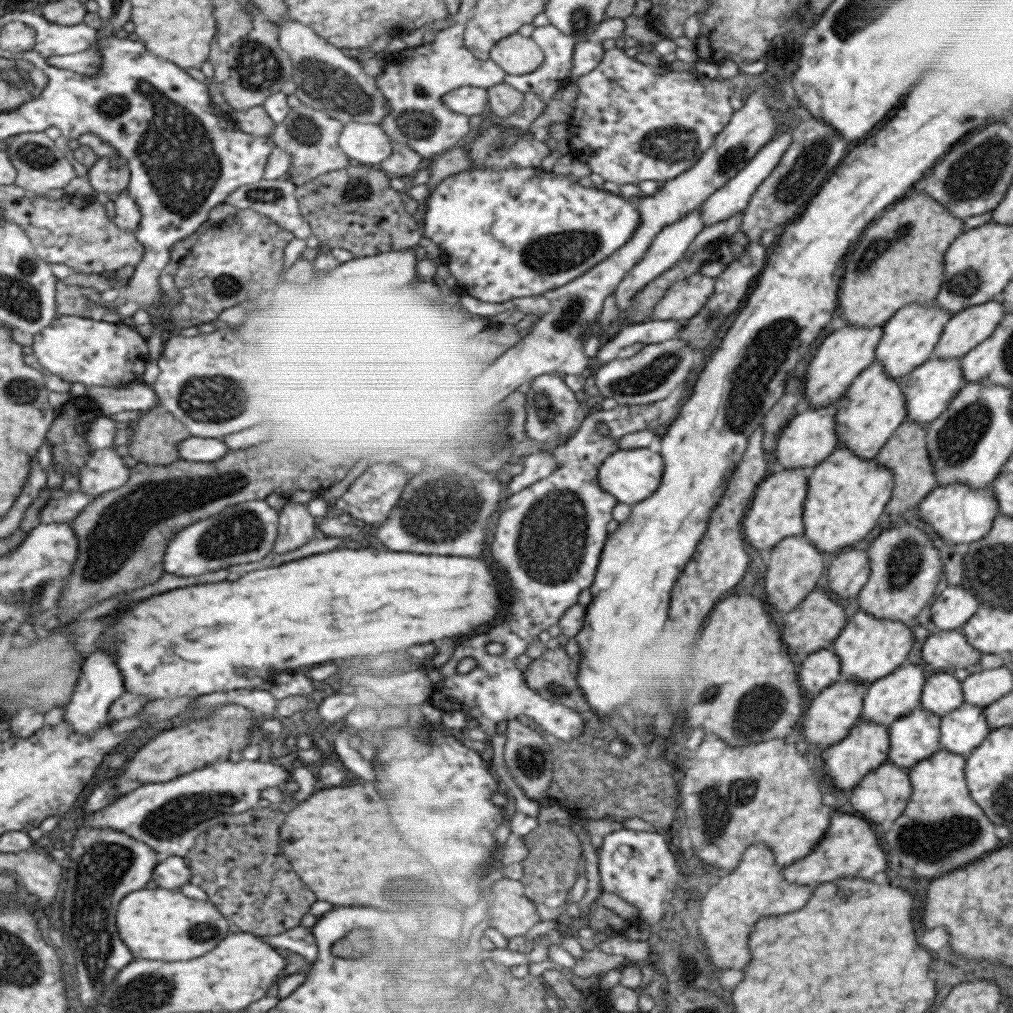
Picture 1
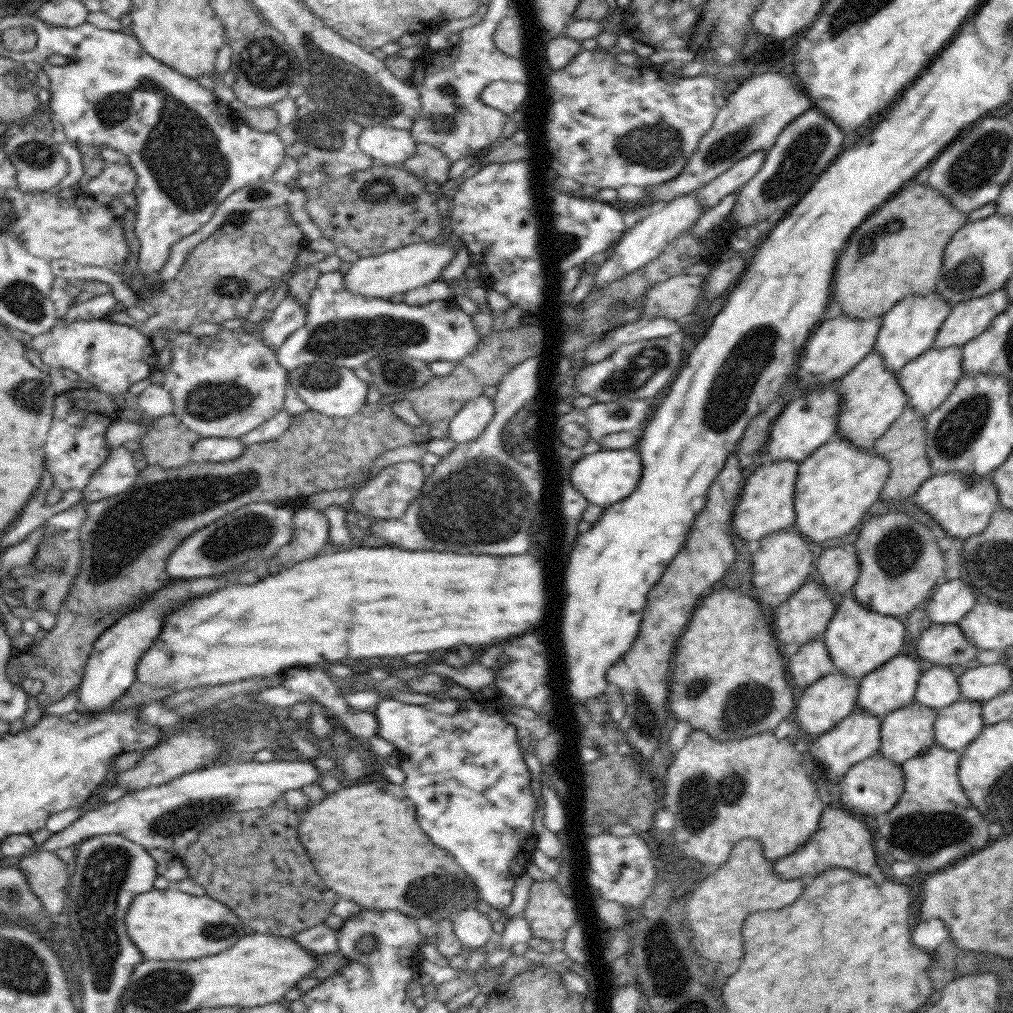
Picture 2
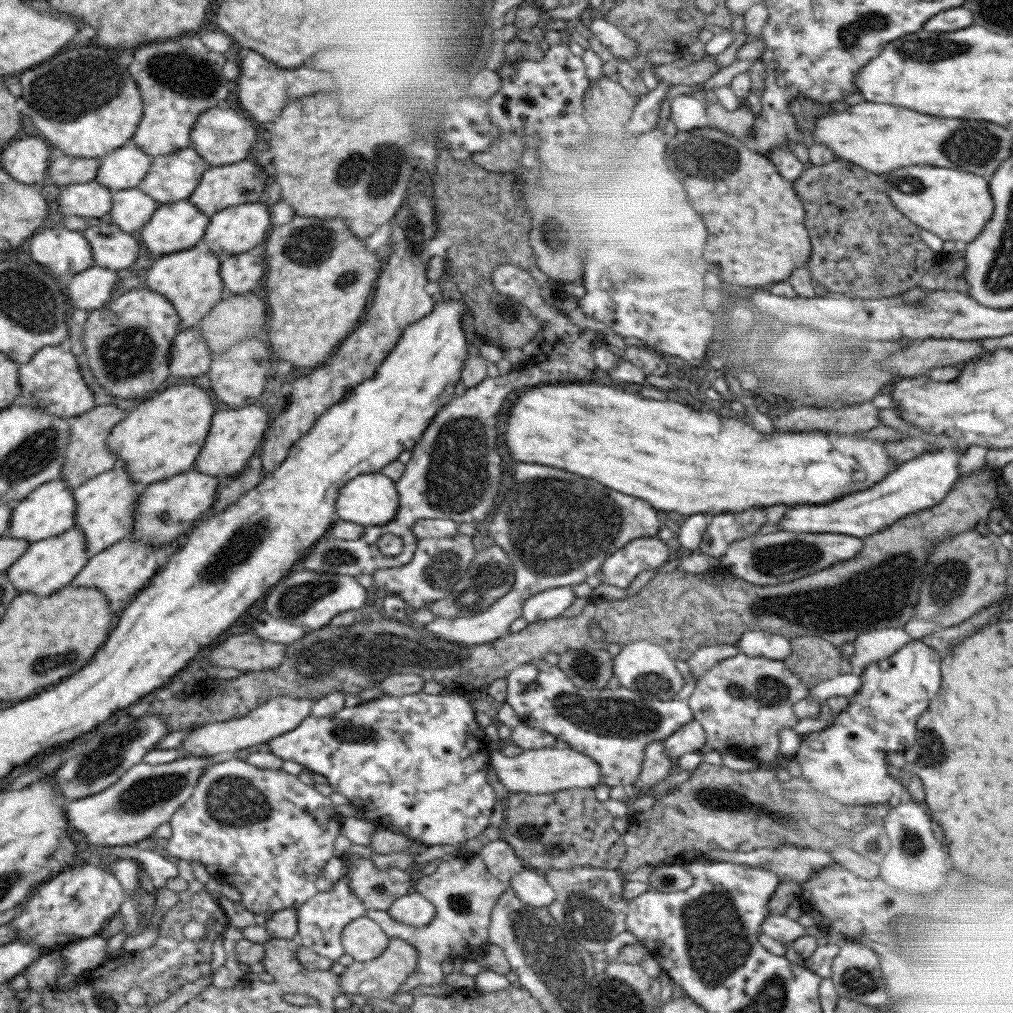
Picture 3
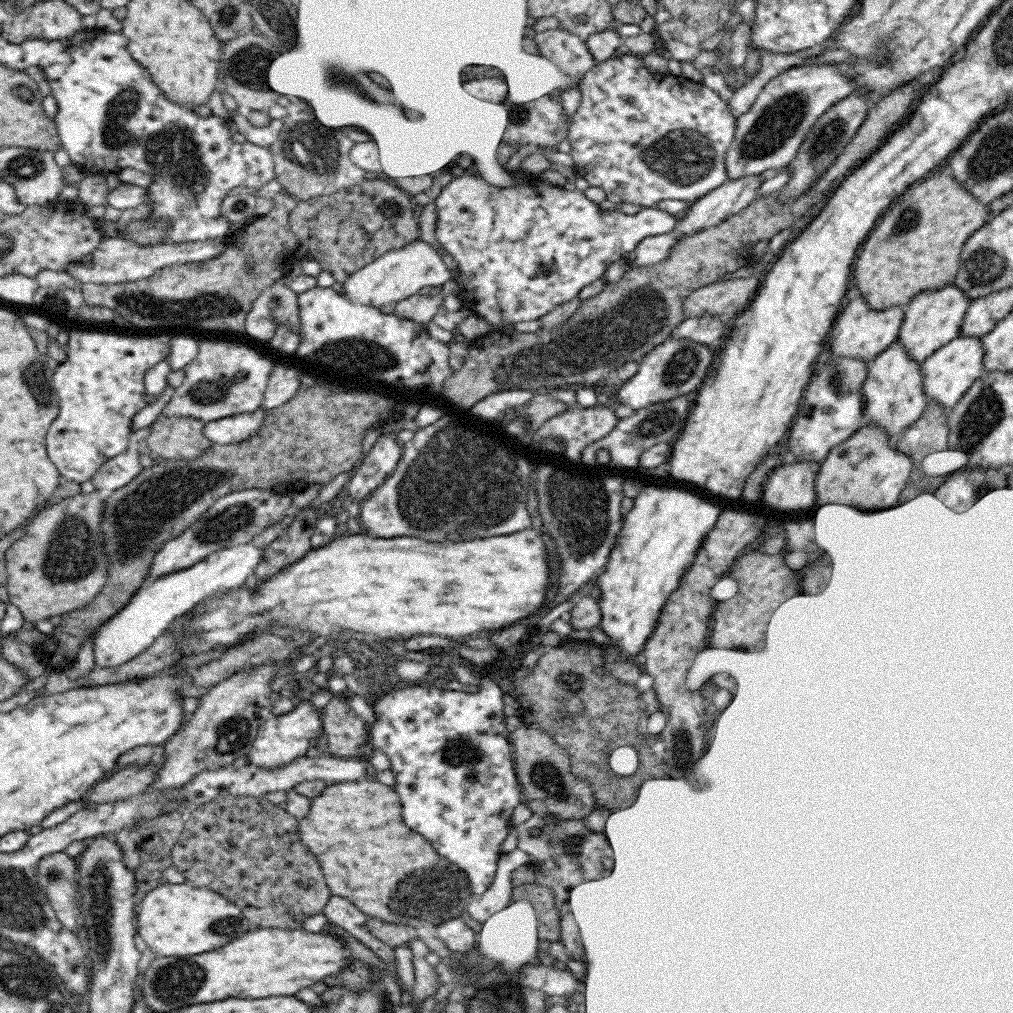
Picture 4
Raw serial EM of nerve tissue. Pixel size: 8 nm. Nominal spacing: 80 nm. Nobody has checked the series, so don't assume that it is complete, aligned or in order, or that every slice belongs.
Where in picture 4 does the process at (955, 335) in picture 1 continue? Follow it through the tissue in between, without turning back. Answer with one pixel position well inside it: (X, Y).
(982, 315)

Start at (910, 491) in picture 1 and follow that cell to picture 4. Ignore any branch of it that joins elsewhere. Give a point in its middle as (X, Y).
(925, 441)

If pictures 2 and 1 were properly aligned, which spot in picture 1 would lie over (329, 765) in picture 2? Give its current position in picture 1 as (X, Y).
(311, 766)

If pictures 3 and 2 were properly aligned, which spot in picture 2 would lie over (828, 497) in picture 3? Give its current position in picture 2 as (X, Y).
(211, 608)

